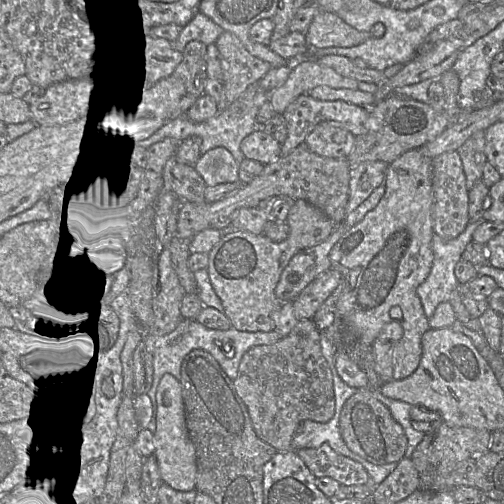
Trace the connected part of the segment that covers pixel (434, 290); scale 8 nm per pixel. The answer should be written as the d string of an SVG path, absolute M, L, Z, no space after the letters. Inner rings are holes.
M484 220L468 223L466 229L456 238L444 240L436 233L432 239L434 261L430 274L417 288L426 317L429 319L437 306L449 302L458 288L459 282L454 274L456 264L461 260L462 253L472 241L472 234Z

